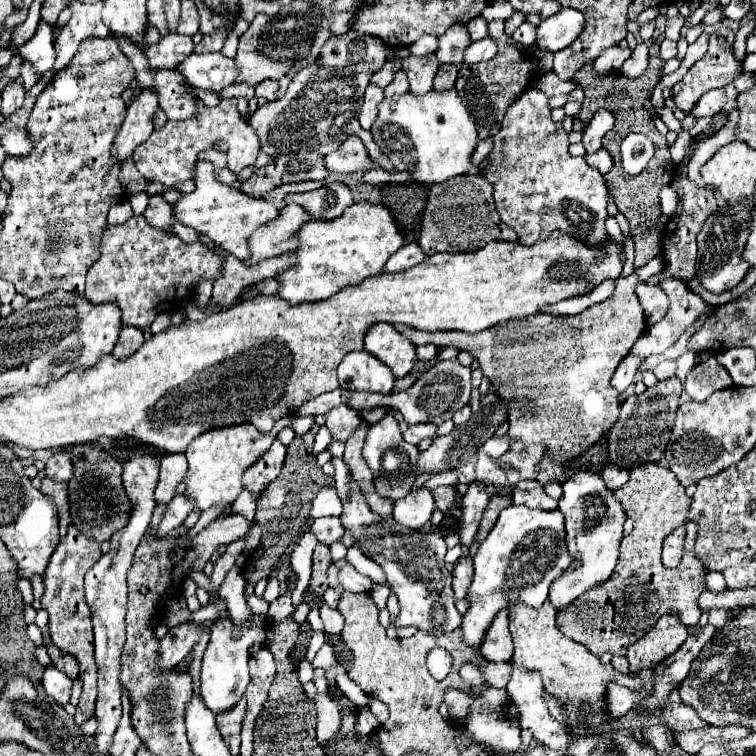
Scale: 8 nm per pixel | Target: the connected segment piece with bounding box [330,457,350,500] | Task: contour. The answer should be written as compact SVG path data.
M332 457L330 459L330 463L334 465L335 475L335 487L340 499L346 499L348 495L350 495L350 488L348 485L348 473L346 473L346 463L344 463L343 459L338 457Z

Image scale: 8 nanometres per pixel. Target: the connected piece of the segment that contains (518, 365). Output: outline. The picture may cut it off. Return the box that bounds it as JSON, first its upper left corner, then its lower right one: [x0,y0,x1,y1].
[394,273,646,465]

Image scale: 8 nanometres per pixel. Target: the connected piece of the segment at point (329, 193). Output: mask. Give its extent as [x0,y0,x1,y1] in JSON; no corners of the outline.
[284,183,352,221]

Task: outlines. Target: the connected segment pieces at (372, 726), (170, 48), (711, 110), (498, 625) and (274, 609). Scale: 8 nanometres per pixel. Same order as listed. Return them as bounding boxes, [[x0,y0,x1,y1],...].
[[356,708,380,735],[144,33,192,69],[690,89,726,119],[482,611,514,661],[268,583,295,622]]

